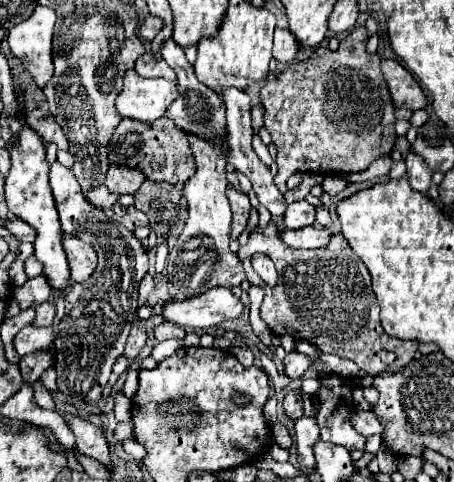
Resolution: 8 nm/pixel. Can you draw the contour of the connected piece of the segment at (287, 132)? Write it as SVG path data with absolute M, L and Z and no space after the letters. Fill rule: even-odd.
M355 27L353 31L349 31L345 37L341 37L341 43L339 43L339 49L337 51L329 51L327 47L317 47L309 59L301 61L301 63L291 63L287 65L281 73L277 73L275 77L271 77L263 89L261 89L261 103L265 105L265 127L271 131L273 135L273 143L277 145L277 165L279 165L279 173L275 177L275 185L279 187L281 193L285 193L285 183L287 179L293 175L293 173L304 172L304 173L318 173L321 175L331 175L331 173L361 173L365 171L375 159L379 157L385 157L391 153L393 149L393 143L397 139L397 133L393 129L395 125L395 107L393 107L393 101L389 97L389 91L387 91L387 85L385 85L385 79L383 79L383 73L381 73L381 59L379 55L369 55L365 51L365 43L367 43L367 29L365 27Z

